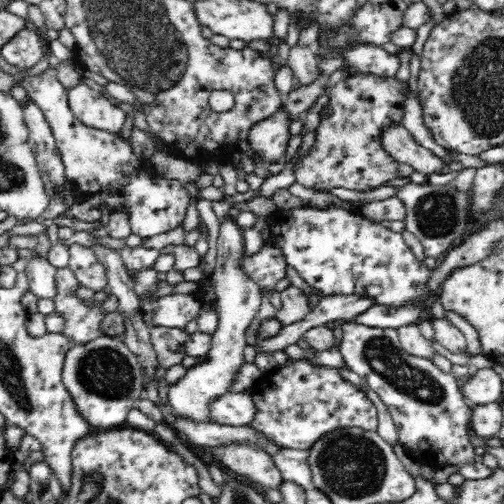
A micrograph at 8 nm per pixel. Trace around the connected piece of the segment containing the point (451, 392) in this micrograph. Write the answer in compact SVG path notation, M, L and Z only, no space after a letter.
M348 321L344 325L344 336L338 349L348 369L364 379L364 382L376 392L377 400L382 401L382 405L386 405L386 410L396 425L398 441L410 448L424 465L433 469L446 465L458 465L458 472L468 481L490 476L490 468L484 467L480 456L474 453L475 447L468 434L473 407L470 407L462 397L458 382L452 374L442 372L430 359L406 352L400 346L395 328L372 328Z

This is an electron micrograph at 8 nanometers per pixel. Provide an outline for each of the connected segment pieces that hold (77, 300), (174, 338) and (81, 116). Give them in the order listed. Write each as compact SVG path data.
M68 267L55 272L58 294L54 301L54 313L64 320L64 328L60 333L68 338L71 345L80 345L106 335L101 324L109 313L103 302L94 302L91 296L83 299L78 296L80 282Z
M154 326L149 329L158 365L164 369L180 365L183 358L188 356L186 341L189 339L189 335L184 331L184 328Z
M82 83L67 91L68 107L79 122L110 133L122 131L126 115L110 97Z

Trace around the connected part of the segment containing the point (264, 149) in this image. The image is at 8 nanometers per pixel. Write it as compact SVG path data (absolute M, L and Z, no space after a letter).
M284 103L269 118L258 122L249 133L249 147L264 163L276 163L288 152L290 123L295 120Z

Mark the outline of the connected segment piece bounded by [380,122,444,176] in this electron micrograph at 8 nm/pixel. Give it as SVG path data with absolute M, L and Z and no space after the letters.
M402 122L393 123L384 131L380 132L382 149L390 154L390 157L404 163L426 176L434 172L441 172L444 167L443 161L433 156L429 150L418 145Z

